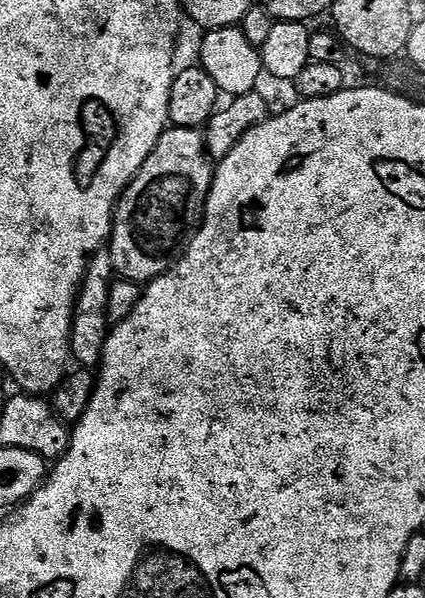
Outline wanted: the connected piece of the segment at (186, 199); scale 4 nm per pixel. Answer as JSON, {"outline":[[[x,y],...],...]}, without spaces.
{"outline":[[[169,126],[163,133],[162,137],[158,137],[158,145],[154,149],[154,153],[150,153],[150,157],[146,157],[146,161],[142,165],[142,169],[132,178],[130,185],[120,195],[119,201],[116,202],[116,212],[112,214],[112,237],[110,240],[110,258],[113,265],[116,266],[116,275],[121,279],[128,279],[132,283],[147,285],[160,275],[164,275],[167,271],[171,271],[178,256],[182,251],[182,243],[176,239],[187,240],[196,234],[201,222],[204,203],[208,200],[208,194],[212,188],[212,176],[214,174],[214,163],[210,158],[209,152],[206,150],[206,135],[203,130],[195,127],[174,127]]]}

